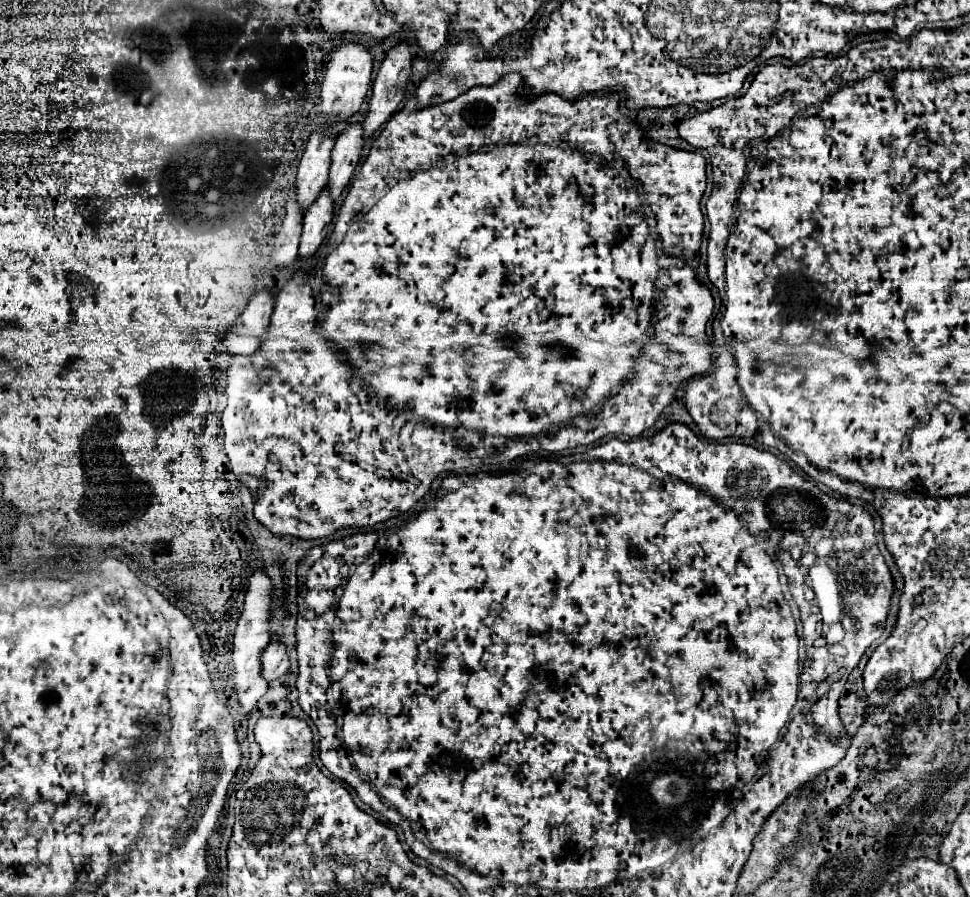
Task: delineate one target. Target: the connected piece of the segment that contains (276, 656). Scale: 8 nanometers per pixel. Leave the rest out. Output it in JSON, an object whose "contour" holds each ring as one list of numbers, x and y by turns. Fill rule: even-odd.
{"contour":[[271,641,263,655,263,675,269,681,283,677,289,671,289,655,287,647,281,641]]}

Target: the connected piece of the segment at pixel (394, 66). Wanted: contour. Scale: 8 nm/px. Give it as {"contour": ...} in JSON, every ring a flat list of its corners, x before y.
{"contour":[[399,41,393,45,373,81,373,95,365,115,365,137,371,137,393,113,399,111,405,97,405,85,411,77,411,45]]}

